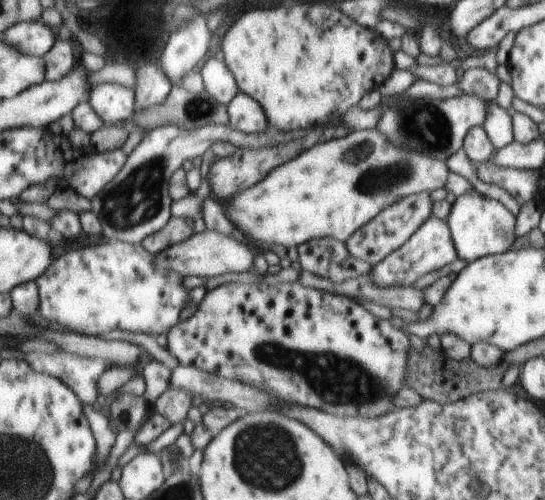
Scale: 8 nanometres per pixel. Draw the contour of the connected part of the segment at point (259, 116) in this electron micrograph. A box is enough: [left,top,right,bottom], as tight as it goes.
[226,91,267,134]

